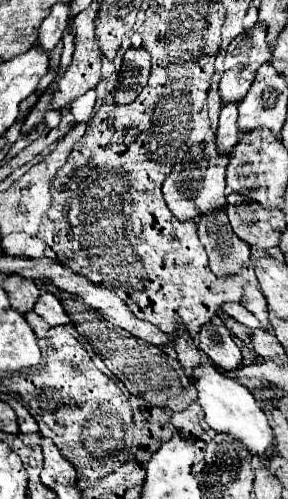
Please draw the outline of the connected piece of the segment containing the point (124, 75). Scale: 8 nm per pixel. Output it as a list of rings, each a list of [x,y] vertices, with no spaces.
[[[141,47],[141,49],[127,49],[123,65],[119,69],[119,77],[117,77],[117,85],[115,85],[115,93],[113,93],[113,103],[115,105],[127,105],[133,103],[139,93],[143,91],[143,87],[147,85],[149,79],[149,53]]]

